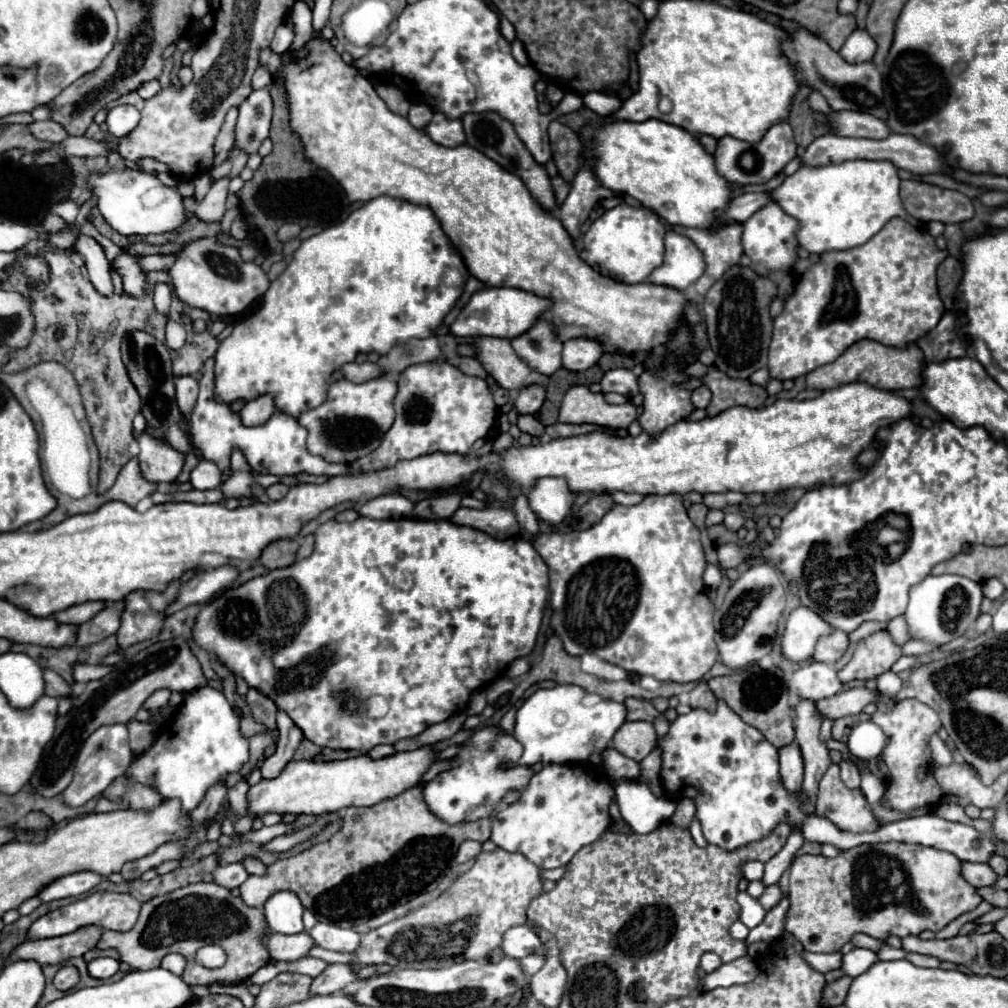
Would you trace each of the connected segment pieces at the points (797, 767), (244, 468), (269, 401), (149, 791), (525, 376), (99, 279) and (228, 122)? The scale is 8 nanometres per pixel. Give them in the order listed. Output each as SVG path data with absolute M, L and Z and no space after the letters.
M795 741L785 745L785 749L779 749L779 763L785 787L789 791L799 791L803 781L803 755Z
M233 451L231 469L233 469L233 475L219 487L225 493L225 497L249 497L253 483L259 483L265 489L275 483L283 483L289 487L301 484L296 476L251 475L249 465L241 451Z
M261 395L253 401L247 401L241 409L241 419L245 425L263 425L277 411L273 395Z
M131 783L129 789L129 805L133 809L153 809L163 801L163 797L153 789L153 785L143 785L143 783Z
M475 337L475 349L475 357L503 389L513 391L531 383L543 383L543 375L533 371L525 361L515 355L509 339Z
M79 233L73 243L73 249L83 257L89 279L95 285L95 289L103 295L113 295L113 283L111 283L111 275L109 275L111 265L107 261L101 245L93 237Z
M237 107L227 111L225 123L223 123L223 127L221 127L219 135L217 135L217 141L215 141L215 165L213 167L221 165L227 159L227 155L229 155L229 151L233 147L233 141L235 141L233 139L233 129L235 129L235 123L237 123L237 113L239 113Z

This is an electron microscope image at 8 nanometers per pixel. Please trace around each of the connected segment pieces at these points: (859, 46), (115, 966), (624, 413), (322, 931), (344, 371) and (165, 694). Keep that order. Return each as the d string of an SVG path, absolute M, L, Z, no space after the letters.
M855 29L847 41L843 43L843 47L839 49L841 57L849 63L865 63L871 61L875 55L875 41L869 37L869 33L865 29Z
M97 957L89 963L89 975L95 979L109 979L119 971L119 961L113 957Z
M585 385L571 387L559 409L561 423L591 423L607 429L627 429L635 419L635 405L609 405L603 393L591 393Z
M315 923L307 933L323 949L353 953L359 947L359 933L353 929L341 929L331 923Z
M345 363L341 367L341 375L353 383L365 383L381 375L381 369L375 363Z
M155 691L147 701L145 701L145 709L161 709L161 707L165 707L167 705L167 701L169 701L169 697L171 697L171 691Z

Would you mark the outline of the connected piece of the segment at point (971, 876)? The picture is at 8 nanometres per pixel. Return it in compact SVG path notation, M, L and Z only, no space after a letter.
M961 861L961 877L973 887L989 887L995 883L997 873L987 863Z

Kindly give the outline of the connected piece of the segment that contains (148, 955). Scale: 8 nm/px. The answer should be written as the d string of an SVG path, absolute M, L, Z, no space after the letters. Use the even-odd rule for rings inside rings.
M193 883L185 885L181 889L175 889L173 893L153 897L143 903L139 919L133 929L121 933L121 931L103 931L97 947L99 949L117 949L119 951L119 961L129 963L133 969L155 969L159 967L161 959L167 953L179 953L187 959L187 967L183 977L189 975L189 985L211 985L211 983L241 983L247 977L251 977L257 969L267 965L271 961L269 949L261 945L261 933L269 933L269 927L265 925L263 909L253 909L241 901L241 897L233 897L229 889L219 887L217 883ZM203 945L221 945L223 951L227 953L227 963L219 969L207 969L195 961L195 951Z

